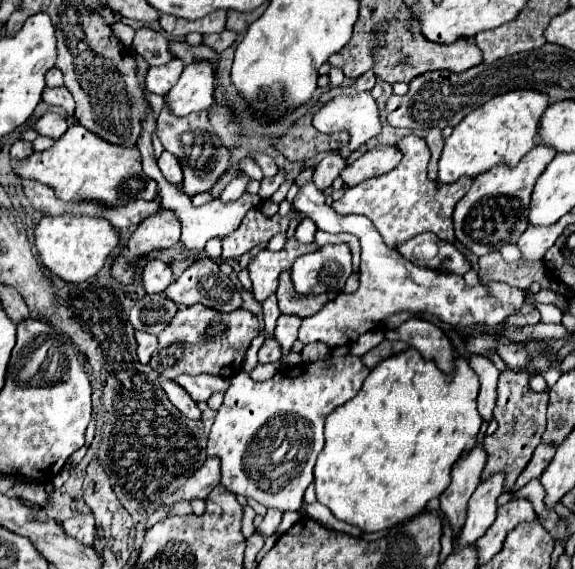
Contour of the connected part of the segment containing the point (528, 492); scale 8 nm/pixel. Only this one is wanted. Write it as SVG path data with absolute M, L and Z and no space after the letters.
M530 480L520 492L514 492L512 496L514 496L514 498L526 498L526 500L530 500L532 506L534 506L534 510L536 510L536 514L538 514L540 518L550 518L552 522L558 520L558 514L556 514L554 510L552 510L552 512L544 512L544 504L542 504L544 488L540 488L540 482L538 482L538 480Z

